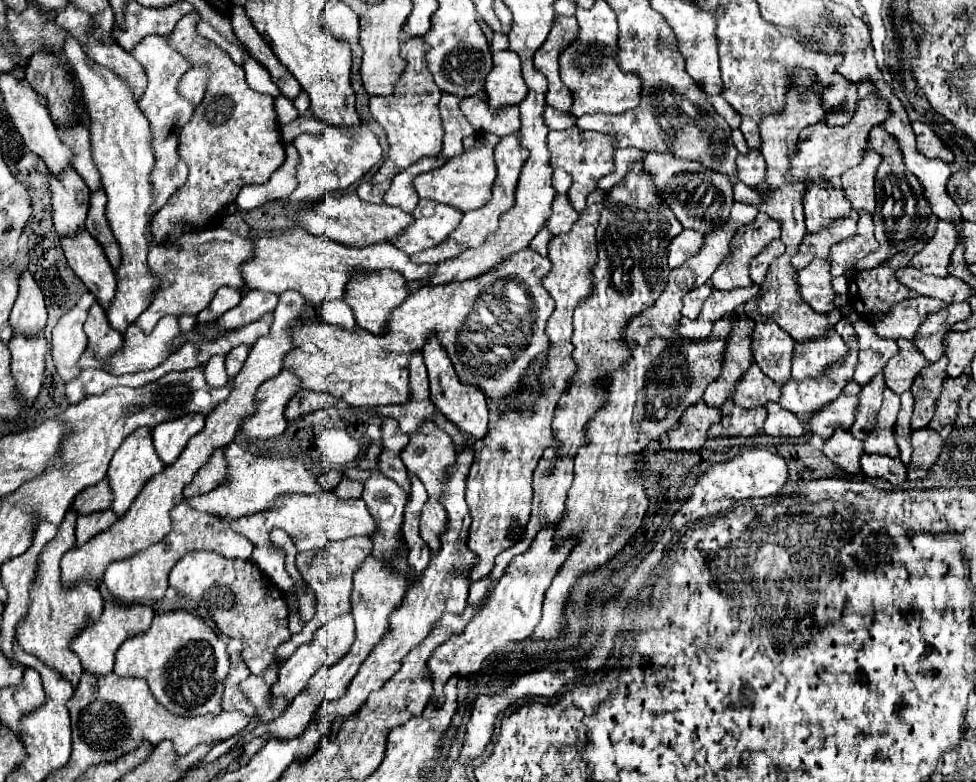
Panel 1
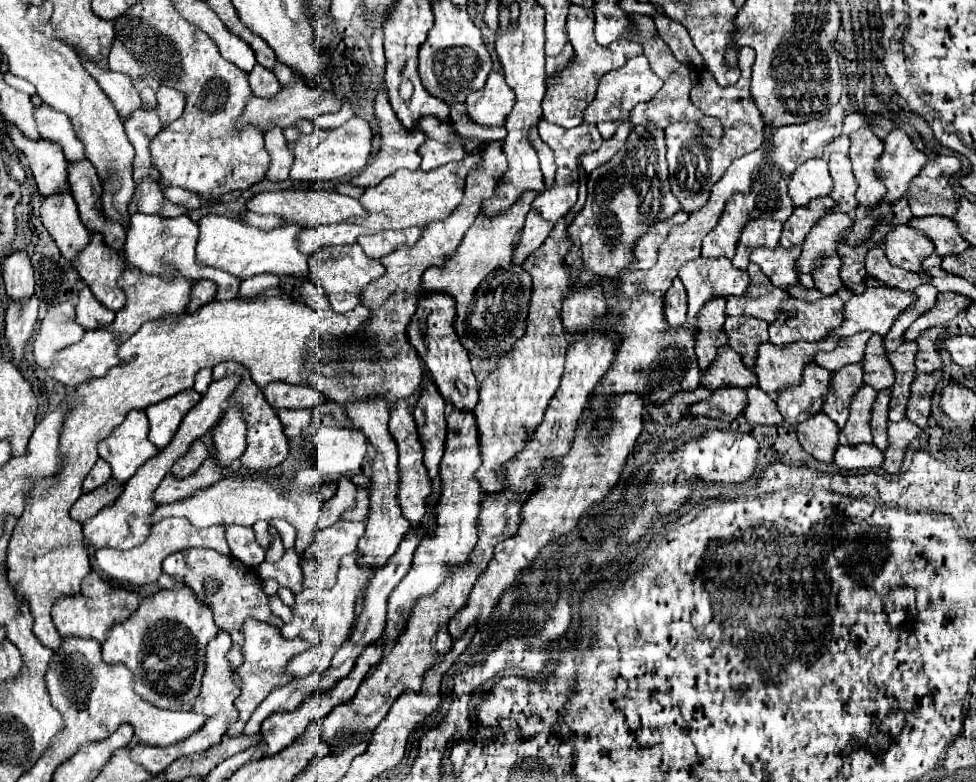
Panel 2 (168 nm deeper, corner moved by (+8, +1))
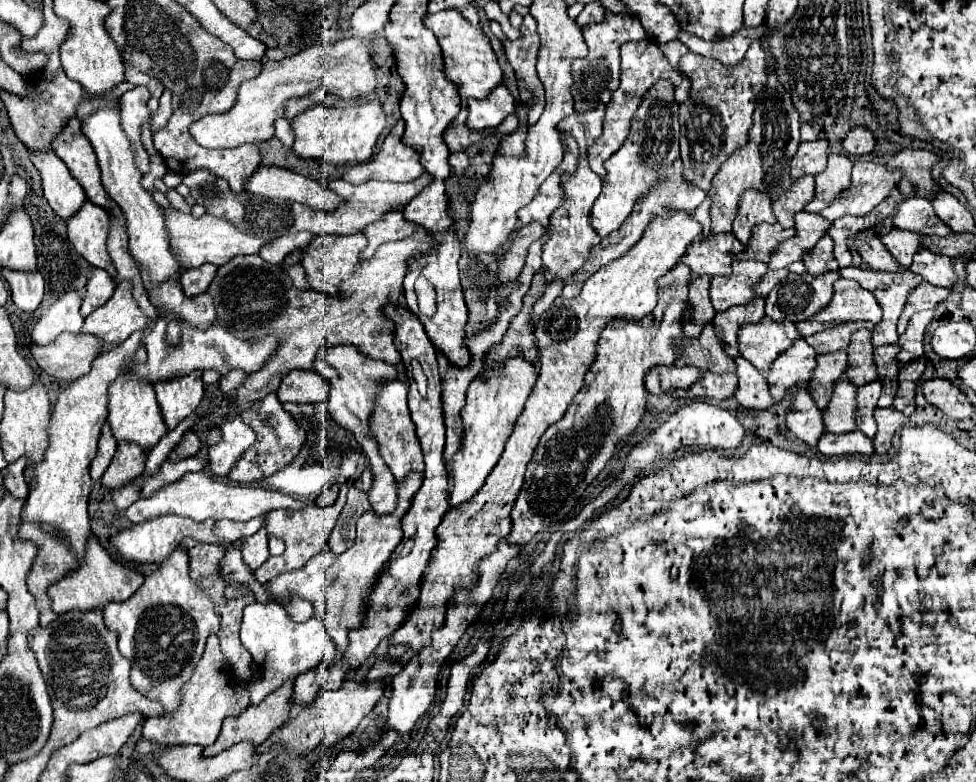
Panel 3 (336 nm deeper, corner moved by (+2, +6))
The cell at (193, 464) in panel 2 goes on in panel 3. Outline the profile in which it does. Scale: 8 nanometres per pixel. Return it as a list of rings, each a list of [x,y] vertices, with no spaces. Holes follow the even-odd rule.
[[[187,432],[183,436],[183,440],[179,442],[179,446],[169,454],[169,460],[173,460],[173,462],[185,460],[185,458],[191,458],[191,456],[199,454],[199,450],[201,450],[201,440],[193,432]]]

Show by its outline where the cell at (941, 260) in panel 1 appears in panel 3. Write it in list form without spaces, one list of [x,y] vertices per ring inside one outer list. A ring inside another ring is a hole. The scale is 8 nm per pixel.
[[[893,228],[885,236],[881,236],[881,242],[895,256],[895,260],[905,268],[909,268],[909,264],[913,262],[915,252],[919,252],[923,248],[923,244],[921,244],[923,238],[919,234],[899,230],[899,228]]]

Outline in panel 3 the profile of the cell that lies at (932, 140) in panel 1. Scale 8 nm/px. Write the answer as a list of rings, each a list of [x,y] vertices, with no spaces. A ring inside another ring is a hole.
[[[873,158],[857,160],[851,174],[851,188],[825,208],[821,216],[829,220],[837,220],[847,214],[865,216],[897,188],[899,178],[901,172],[889,172],[883,162],[875,162]]]

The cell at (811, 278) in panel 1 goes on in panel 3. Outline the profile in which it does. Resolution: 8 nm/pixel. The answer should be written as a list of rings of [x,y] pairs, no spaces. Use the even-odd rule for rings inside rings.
[[[759,224],[757,228],[753,228],[751,240],[745,246],[745,252],[737,256],[737,260],[761,260],[769,264],[771,252],[777,250],[777,244],[783,244],[793,236],[795,236],[793,228],[787,230],[781,224]]]

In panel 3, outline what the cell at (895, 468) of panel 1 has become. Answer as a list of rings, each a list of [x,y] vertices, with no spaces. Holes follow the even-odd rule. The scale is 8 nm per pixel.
[[[863,432],[847,434],[825,434],[817,444],[819,452],[825,456],[847,456],[847,454],[873,454],[873,440]]]

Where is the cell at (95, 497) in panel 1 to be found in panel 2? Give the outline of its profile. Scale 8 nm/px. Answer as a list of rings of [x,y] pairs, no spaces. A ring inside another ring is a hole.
[[[97,459],[97,463],[93,465],[93,469],[87,473],[87,477],[83,481],[83,493],[89,493],[91,489],[97,489],[109,477],[111,477],[111,465],[107,465],[105,459]]]

